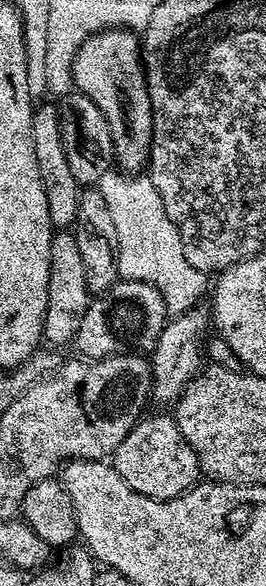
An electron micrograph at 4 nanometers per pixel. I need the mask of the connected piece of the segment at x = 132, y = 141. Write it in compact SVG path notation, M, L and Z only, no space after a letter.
M127 28L99 30L84 41L82 48L74 56L72 65L72 84L79 93L85 94L102 112L110 128L114 162L121 171L140 172L149 165L152 157L152 136L154 133L154 107L148 91L146 58L142 53L142 42L133 31Z

